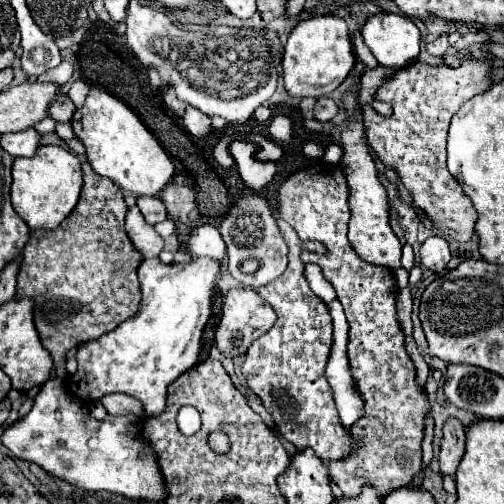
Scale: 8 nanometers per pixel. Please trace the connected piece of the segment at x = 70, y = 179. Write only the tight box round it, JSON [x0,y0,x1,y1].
[12,146,82,230]

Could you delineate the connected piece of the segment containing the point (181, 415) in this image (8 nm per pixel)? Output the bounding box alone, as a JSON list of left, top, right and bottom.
[177,406,200,434]

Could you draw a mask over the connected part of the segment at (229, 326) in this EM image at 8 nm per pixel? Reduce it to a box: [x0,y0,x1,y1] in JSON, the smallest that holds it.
[216,288,276,358]

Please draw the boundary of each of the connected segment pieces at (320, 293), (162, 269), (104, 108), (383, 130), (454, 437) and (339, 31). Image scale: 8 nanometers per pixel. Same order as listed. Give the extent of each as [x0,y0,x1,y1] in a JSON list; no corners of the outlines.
[[304,264,336,302],[70,258,220,418],[72,88,174,196],[364,60,490,242],[440,418,464,474],[282,16,356,98]]

